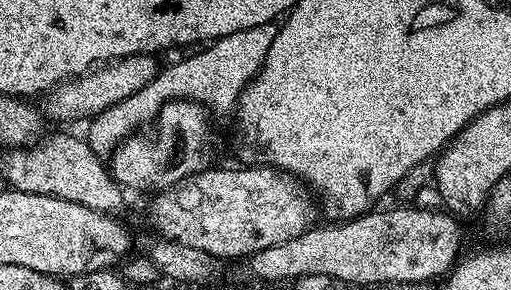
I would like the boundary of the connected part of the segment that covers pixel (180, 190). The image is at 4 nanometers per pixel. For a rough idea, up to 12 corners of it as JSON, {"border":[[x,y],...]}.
{"border":[[214,165],[156,192],[156,234],[245,261],[309,230],[306,184]]}

